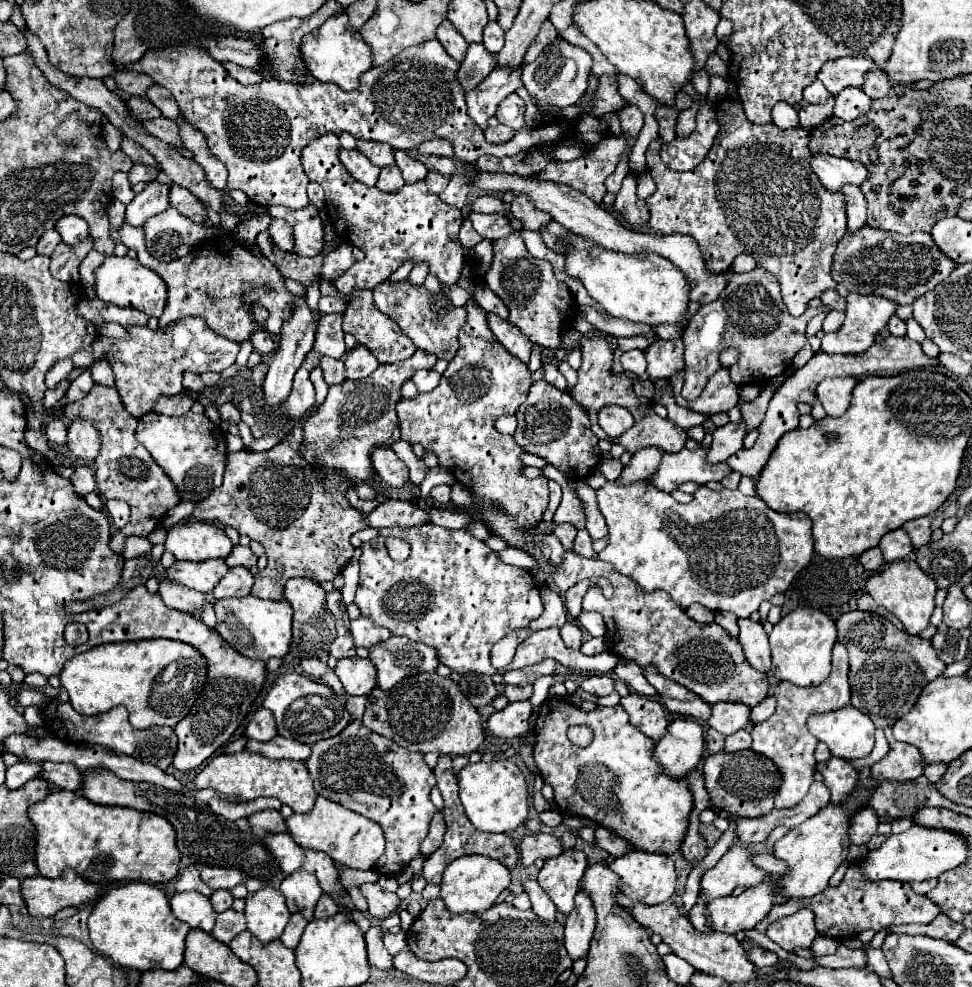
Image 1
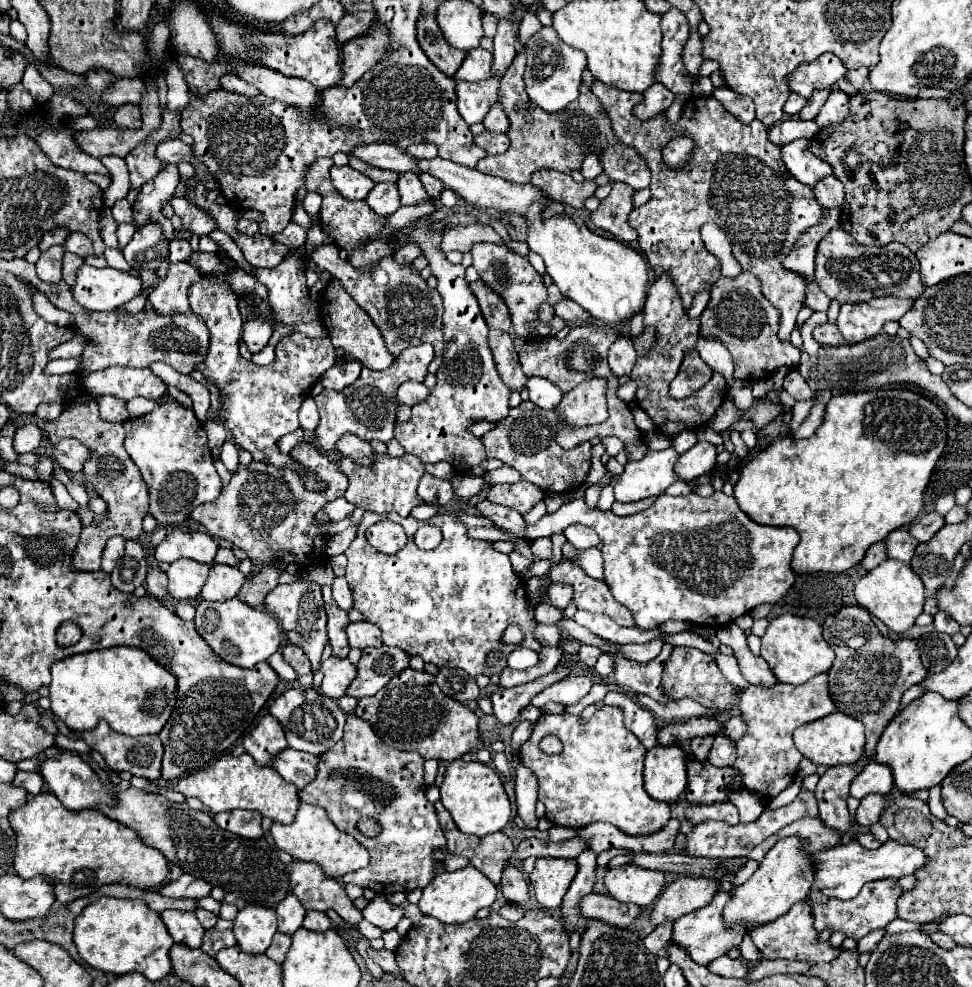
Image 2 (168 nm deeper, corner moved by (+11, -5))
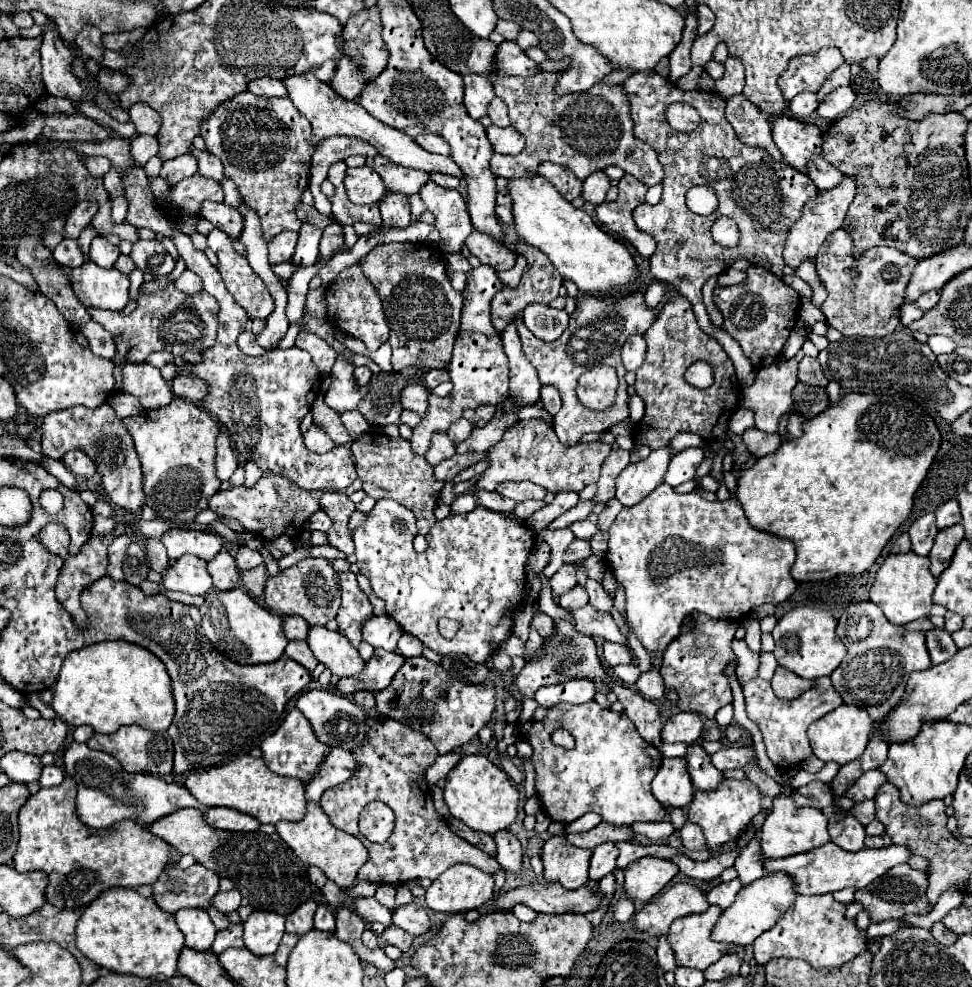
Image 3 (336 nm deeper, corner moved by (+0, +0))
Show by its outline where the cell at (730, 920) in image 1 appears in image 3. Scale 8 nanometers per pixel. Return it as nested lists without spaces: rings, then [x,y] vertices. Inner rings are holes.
[[[713,905],[705,913],[677,919],[669,927],[667,941],[675,953],[675,961],[679,967],[693,967],[705,971],[709,965],[719,961],[723,953],[731,949],[731,945],[721,947],[721,943],[715,943],[709,937],[719,915],[721,909]]]

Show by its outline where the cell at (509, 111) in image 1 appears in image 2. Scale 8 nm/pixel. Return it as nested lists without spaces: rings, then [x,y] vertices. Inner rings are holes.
[[[494,104],[490,110],[488,110],[488,114],[486,114],[486,118],[484,118],[484,122],[482,122],[484,126],[486,126],[486,130],[490,130],[490,132],[508,132],[508,126],[510,126],[510,120],[508,120],[508,114],[504,112],[504,108],[502,108],[502,104]]]

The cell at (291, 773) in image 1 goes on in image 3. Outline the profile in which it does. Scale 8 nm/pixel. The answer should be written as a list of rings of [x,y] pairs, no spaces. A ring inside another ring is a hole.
[[[241,755],[227,765],[191,773],[185,779],[185,787],[191,795],[205,807],[229,807],[255,817],[259,823],[279,823],[279,821],[301,821],[305,817],[305,785],[299,779],[281,777],[269,771],[263,759],[251,755]]]

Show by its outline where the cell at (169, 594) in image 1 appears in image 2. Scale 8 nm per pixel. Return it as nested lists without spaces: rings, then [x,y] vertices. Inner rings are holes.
[[[150,568],[148,576],[146,576],[146,590],[150,596],[154,596],[160,602],[166,602],[168,598],[168,582],[166,582],[166,574],[158,568]]]

